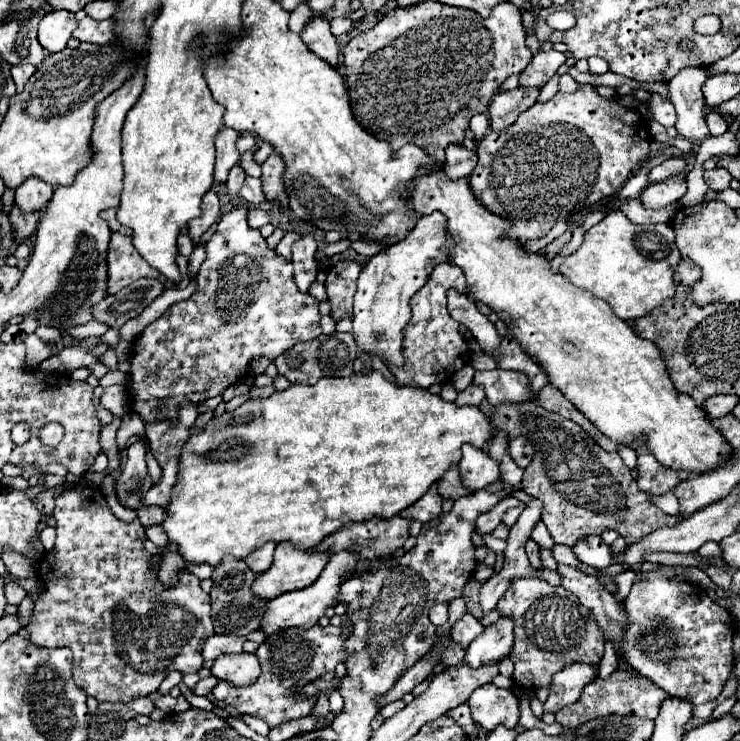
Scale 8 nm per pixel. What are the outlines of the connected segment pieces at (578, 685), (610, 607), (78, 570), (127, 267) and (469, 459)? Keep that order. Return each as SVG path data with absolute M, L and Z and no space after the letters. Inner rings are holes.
M579 662L569 664L561 672L557 672L551 682L551 694L545 702L545 712L555 714L559 712L559 708L579 700L583 688L591 684L597 676L599 672L591 664L579 664Z
M563 564L557 566L557 572L561 576L561 586L573 592L581 600L581 604L595 614L605 638L611 638L617 650L623 636L623 628L627 626L627 616L623 606L613 598L611 592L607 592L599 584L599 578L587 576L577 568Z
M69 486L55 500L53 516L57 520L57 540L55 548L39 564L43 590L35 600L35 610L27 626L29 640L47 648L69 646L73 650L75 684L99 702L131 702L149 696L173 670L183 674L199 672L203 666L203 640L213 636L209 594L201 590L199 578L181 570L175 586L163 586L157 574L151 572L151 554L143 546L145 528L139 518L133 522L119 520L97 488Z
M111 234L107 252L107 294L117 294L139 278L161 278L131 244L131 236Z
M463 444L463 458L459 462L459 474L461 482L467 490L477 492L485 488L487 484L493 484L499 480L499 464L489 458L487 452L473 448L471 444Z

